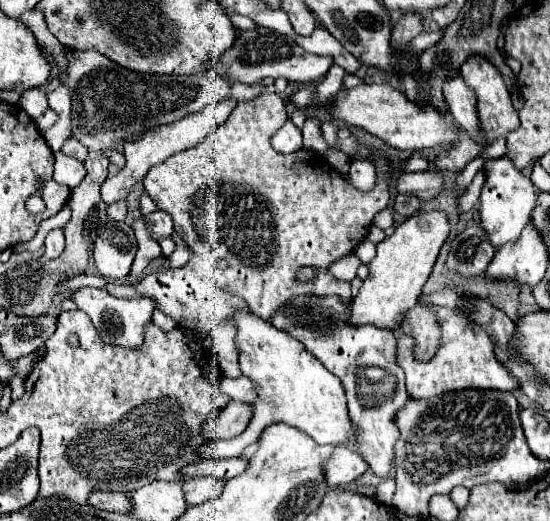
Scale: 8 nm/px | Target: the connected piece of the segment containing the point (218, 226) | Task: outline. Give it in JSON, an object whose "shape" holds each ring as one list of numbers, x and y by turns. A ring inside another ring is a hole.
{"shape":[[262,92,260,96,256,96,256,98,248,100,248,102,240,102,240,104,236,106,236,110,232,112,232,116,228,118,228,122,220,124,220,126,218,126,214,132,210,132,198,146,170,156,170,158,164,160,162,164,152,166,152,168,148,170,148,174,144,176,144,188,146,188,146,192,150,194,150,198,154,200,154,204,156,204,160,210,164,210,164,212,168,212,168,214,172,216,176,232,178,232,178,234,182,236,182,240,194,250,196,258,202,260,208,268,214,268,214,270,216,270,214,278,216,278,216,282,218,282,224,290,242,296,242,298,246,300,246,304,250,306,250,310,252,310,254,314,258,314,260,318,264,318,264,320,268,320,274,310,278,310,278,308,282,308,282,306,288,306,288,304,294,304,296,296,302,294,302,292,304,292,304,294,320,294,320,296,338,294,338,296,342,296,342,300,344,300,346,304,352,302,352,296,350,296,350,282,344,282,344,280,338,280,336,276,332,276,330,264,336,262,336,260,340,260,340,258,344,258,344,256,348,256,350,252,354,252,354,248,366,238,368,228,372,226,374,216,376,216,380,210,384,210,384,208,388,206,388,202,390,202,390,176,392,176,392,172,394,172,394,164,392,164,390,154,386,154,384,150,378,150,374,144,362,142,362,140,356,140,358,148,364,146,364,148,368,150,366,160,370,160,370,162,376,166,376,186,374,186,370,192,362,192,362,190,358,190,356,186,352,186,348,174,342,174,342,172,334,170,334,168,326,162,326,158,324,158,322,154,314,152,314,150,300,148,300,150,296,150,296,152,292,152,292,154,280,154,280,152,276,152,276,150,270,146,268,140,270,140,270,136,284,124,284,120,286,120,286,110,284,110,282,98,280,98,276,92],[304,266,316,268,318,272,316,272,310,280,298,280,298,270,304,268]]}

